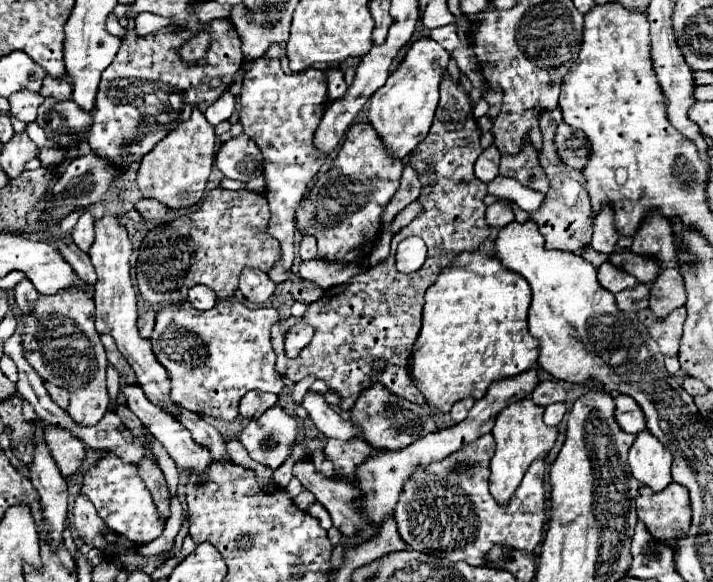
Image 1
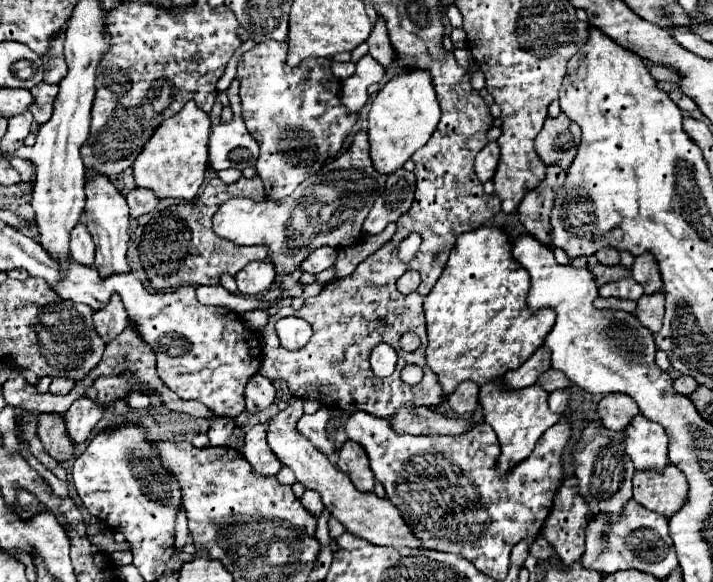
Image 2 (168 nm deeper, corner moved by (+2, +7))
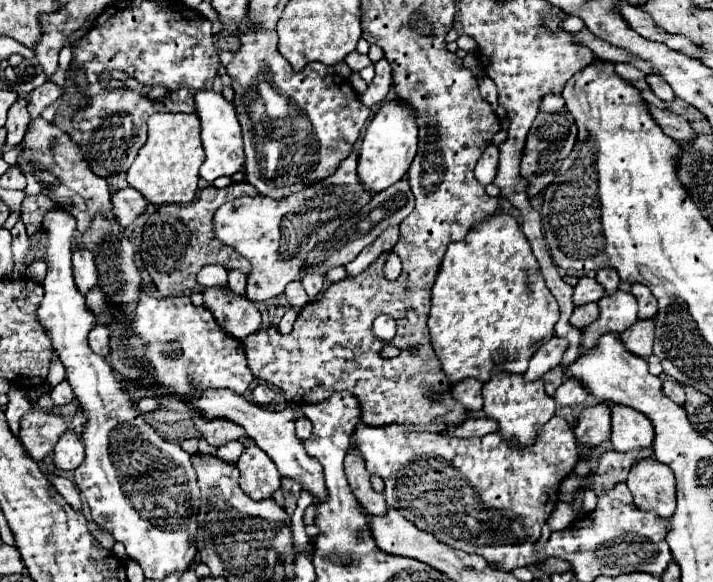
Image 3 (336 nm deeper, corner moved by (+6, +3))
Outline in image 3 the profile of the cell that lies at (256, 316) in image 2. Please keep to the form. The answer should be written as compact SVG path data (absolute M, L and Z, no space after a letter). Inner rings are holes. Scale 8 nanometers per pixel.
M228 287L204 289L204 305L214 313L218 325L236 339L260 329L262 319L256 305L242 295L234 295Z

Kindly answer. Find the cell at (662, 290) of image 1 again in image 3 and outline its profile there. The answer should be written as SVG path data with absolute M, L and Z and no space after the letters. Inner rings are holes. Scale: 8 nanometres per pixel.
M638 319L632 327L628 327L620 339L624 339L624 345L640 355L650 357L652 355L652 341L654 341L654 321L652 319Z

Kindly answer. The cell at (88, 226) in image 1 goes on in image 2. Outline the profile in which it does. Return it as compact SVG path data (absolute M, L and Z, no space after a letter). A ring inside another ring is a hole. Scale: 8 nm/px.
M78 223L72 231L70 257L72 257L72 261L76 261L80 265L86 265L86 267L94 265L94 241L82 223Z

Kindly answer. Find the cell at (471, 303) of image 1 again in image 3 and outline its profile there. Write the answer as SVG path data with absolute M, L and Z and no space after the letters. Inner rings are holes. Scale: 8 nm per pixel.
M512 215L482 221L468 237L448 245L432 287L428 329L432 349L452 385L466 377L484 383L494 369L524 373L536 349L552 339L556 321L558 303L548 293L528 239Z

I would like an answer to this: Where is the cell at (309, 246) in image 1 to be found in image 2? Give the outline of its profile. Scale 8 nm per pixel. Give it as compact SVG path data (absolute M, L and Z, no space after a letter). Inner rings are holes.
M328 247L316 249L314 253L308 255L308 259L304 261L304 265L300 265L300 269L308 271L308 273L314 273L314 275L318 275L324 269L330 269L336 263L336 253L330 253L330 251L332 249L328 249Z

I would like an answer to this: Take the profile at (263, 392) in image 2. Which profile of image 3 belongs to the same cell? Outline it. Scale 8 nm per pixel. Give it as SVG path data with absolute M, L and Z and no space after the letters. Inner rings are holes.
M256 385L250 397L252 397L252 401L258 403L258 405L268 405L268 403L274 399L274 391L272 391L272 387L268 387L268 385Z

